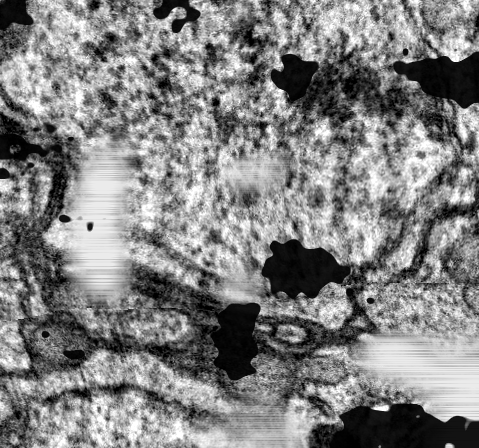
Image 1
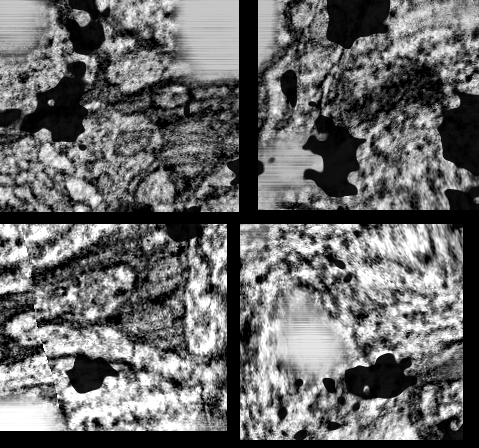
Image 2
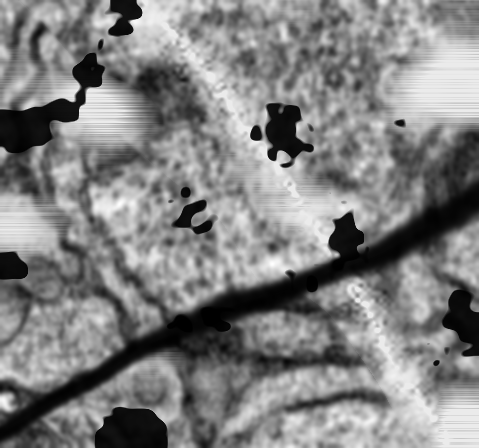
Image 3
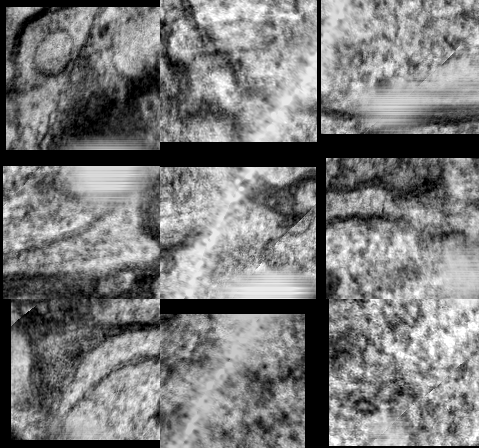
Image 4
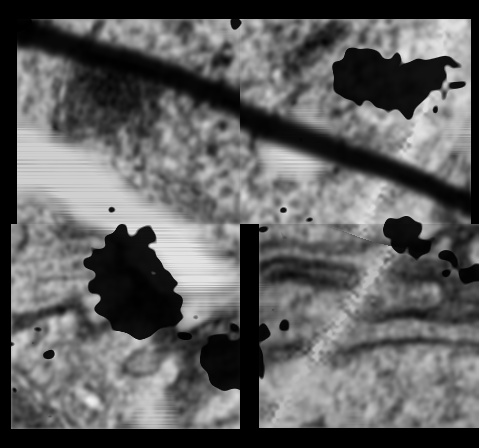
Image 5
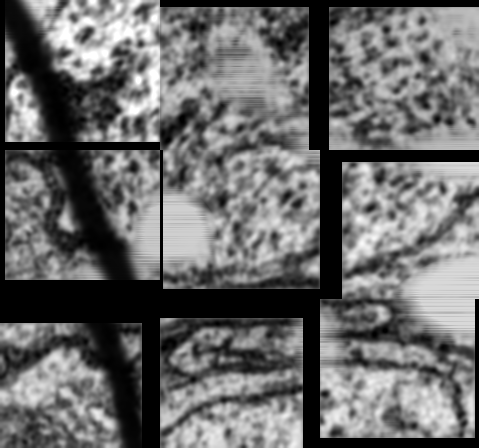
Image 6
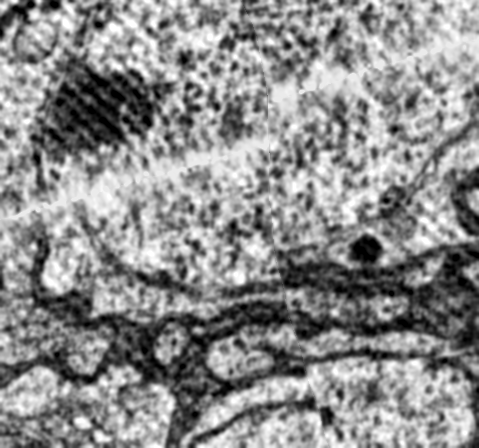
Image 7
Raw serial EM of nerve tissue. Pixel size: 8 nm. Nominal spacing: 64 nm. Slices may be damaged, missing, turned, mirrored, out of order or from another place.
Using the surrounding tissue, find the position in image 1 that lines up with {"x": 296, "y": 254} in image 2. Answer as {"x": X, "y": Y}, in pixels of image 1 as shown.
{"x": 174, "y": 79}

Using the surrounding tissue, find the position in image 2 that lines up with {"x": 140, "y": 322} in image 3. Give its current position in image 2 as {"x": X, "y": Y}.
{"x": 111, "y": 56}

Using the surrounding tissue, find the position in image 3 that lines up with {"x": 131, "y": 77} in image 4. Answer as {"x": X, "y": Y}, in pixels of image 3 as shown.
{"x": 145, "y": 61}

